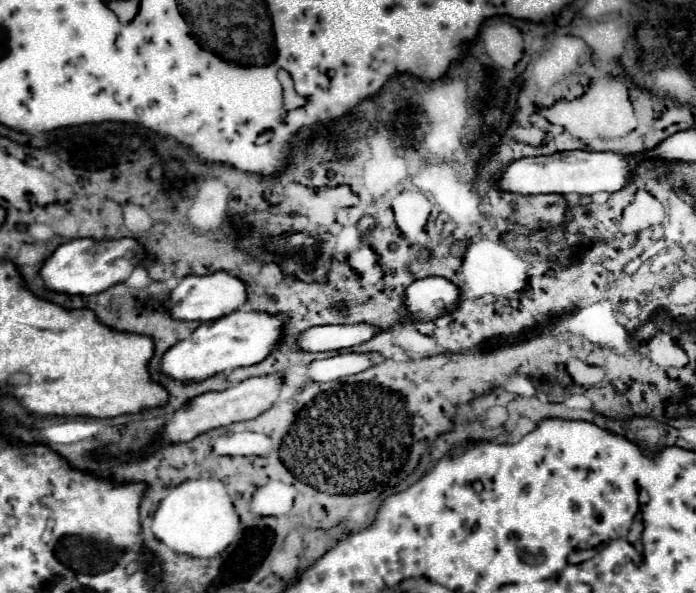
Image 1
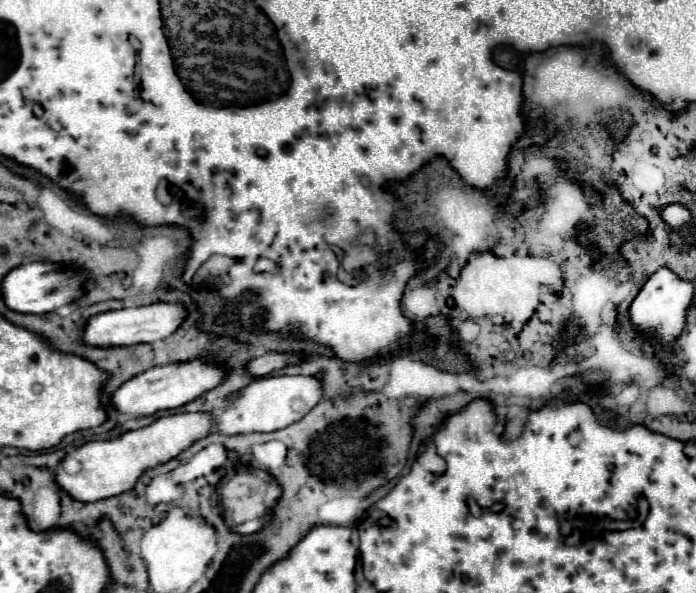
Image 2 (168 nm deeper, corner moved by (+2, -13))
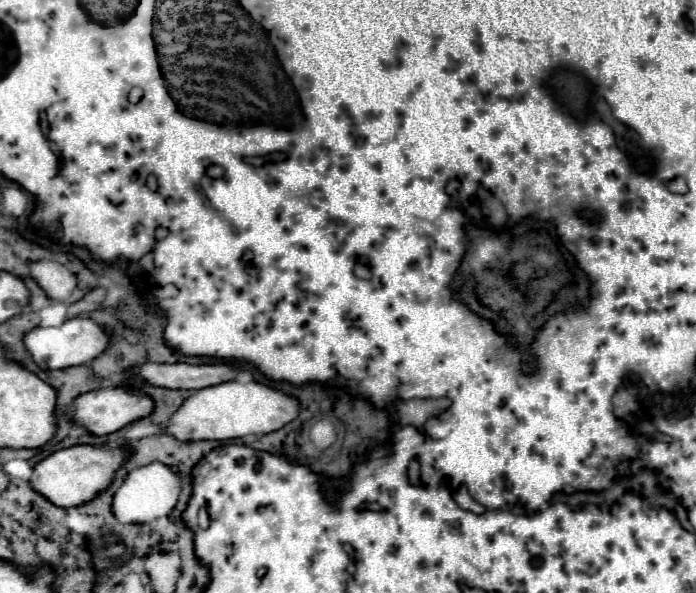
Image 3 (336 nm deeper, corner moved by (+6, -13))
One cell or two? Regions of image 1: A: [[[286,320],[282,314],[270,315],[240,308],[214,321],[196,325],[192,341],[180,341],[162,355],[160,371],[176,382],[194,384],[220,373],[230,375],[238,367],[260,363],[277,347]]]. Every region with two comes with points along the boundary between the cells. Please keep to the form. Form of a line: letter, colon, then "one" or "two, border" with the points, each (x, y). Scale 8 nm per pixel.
A: one

